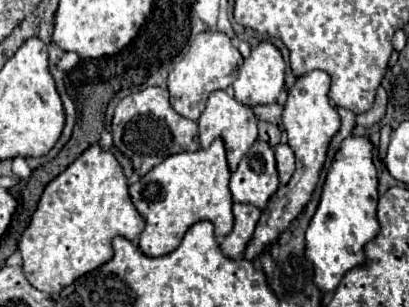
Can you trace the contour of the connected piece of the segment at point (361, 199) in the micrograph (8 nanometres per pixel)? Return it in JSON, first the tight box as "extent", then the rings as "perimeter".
{"extent":[306,137,380,291],"perimeter":[[[346,137],[340,143],[340,149],[336,151],[336,157],[328,169],[324,187],[322,187],[322,197],[318,203],[318,209],[310,221],[310,227],[306,231],[306,257],[314,263],[314,283],[324,291],[334,291],[344,277],[346,271],[352,267],[360,265],[364,261],[362,247],[376,237],[380,231],[380,225],[376,221],[376,203],[378,203],[378,175],[374,167],[374,145],[368,137]]]}

